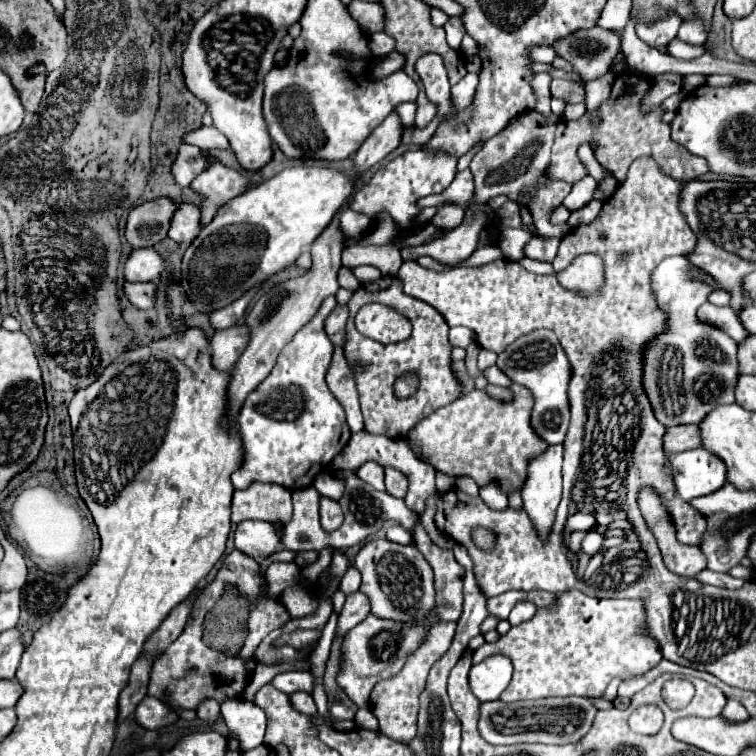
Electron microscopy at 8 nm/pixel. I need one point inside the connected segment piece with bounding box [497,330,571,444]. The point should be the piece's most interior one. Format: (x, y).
(537, 361)

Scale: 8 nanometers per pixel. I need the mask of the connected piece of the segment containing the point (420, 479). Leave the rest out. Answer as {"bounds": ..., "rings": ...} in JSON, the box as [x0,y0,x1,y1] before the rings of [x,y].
{"bounds":[331,430,435,512],"rings":[[[361,430],[357,434],[351,436],[349,444],[343,448],[341,454],[335,456],[335,460],[331,462],[331,466],[335,470],[357,470],[361,464],[365,464],[367,460],[375,460],[377,464],[381,466],[393,466],[397,470],[401,470],[407,480],[409,480],[409,492],[405,496],[405,504],[409,504],[409,508],[413,508],[415,512],[423,512],[425,510],[425,500],[435,494],[435,468],[431,464],[427,464],[425,460],[421,460],[405,442],[401,440],[391,440],[387,436],[375,436],[375,434],[369,434],[367,430]]]}

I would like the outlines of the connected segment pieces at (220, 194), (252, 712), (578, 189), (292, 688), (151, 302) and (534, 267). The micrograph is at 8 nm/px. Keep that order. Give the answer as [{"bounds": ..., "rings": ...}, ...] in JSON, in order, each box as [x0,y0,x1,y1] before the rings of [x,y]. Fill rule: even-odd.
[{"bounds":[191,158,249,226],"rings":[[[213,158],[211,162],[213,164],[209,164],[209,168],[191,182],[191,188],[205,198],[201,208],[201,224],[205,226],[213,220],[223,204],[233,200],[233,196],[245,192],[245,188],[249,186],[247,176],[243,176],[241,172],[231,170]]]},{"bounds":[221,700,265,752],"rings":[[[227,700],[221,704],[221,714],[229,732],[241,742],[241,752],[257,748],[265,734],[265,712],[247,700]]]},{"bounds":[563,176,595,212],"rings":[[[585,176],[583,180],[575,182],[573,184],[573,190],[571,194],[565,198],[563,206],[571,212],[575,212],[575,208],[583,208],[589,200],[591,200],[591,194],[593,194],[593,188],[595,188],[595,180],[591,176]]]},{"bounds":[273,672,315,694],"rings":[[[283,672],[277,674],[273,680],[273,686],[279,688],[285,694],[293,694],[293,692],[313,692],[315,686],[315,676],[311,672]]]},{"bounds":[125,282,157,310],"rings":[[[127,282],[125,284],[125,294],[131,300],[133,306],[147,310],[155,306],[155,298],[157,298],[157,286],[153,282]]]},{"bounds":[517,258,553,274],"rings":[[[521,258],[517,260],[517,264],[525,266],[525,270],[535,272],[535,274],[549,274],[553,272],[553,266],[549,262],[539,262],[539,260],[531,260],[531,258]]]}]

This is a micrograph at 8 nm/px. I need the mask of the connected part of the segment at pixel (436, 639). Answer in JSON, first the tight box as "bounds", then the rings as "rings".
{"bounds":[369,622,455,742],"rings":[[[439,622],[431,628],[431,632],[427,634],[427,638],[423,640],[423,644],[419,646],[417,652],[413,652],[413,656],[407,658],[407,664],[403,666],[403,670],[389,678],[389,680],[381,680],[373,692],[371,692],[371,700],[369,700],[369,708],[373,710],[373,714],[379,720],[379,730],[385,732],[385,736],[403,742],[403,740],[411,740],[413,734],[417,732],[417,712],[419,712],[419,694],[425,690],[425,680],[427,674],[431,670],[431,666],[449,650],[451,640],[455,636],[455,624],[453,622]]]}

